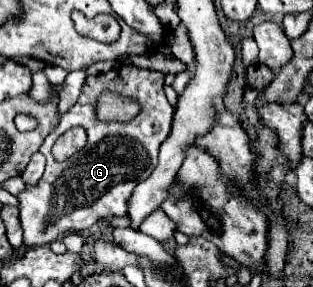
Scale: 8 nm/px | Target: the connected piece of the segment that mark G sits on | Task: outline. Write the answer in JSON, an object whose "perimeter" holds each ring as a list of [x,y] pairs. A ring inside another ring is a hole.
{"perimeter":[[[116,67],[108,73],[90,75],[84,81],[82,95],[74,107],[70,107],[60,125],[44,139],[40,153],[46,157],[46,171],[36,187],[28,187],[18,195],[20,199],[20,221],[24,229],[26,247],[50,245],[66,231],[90,229],[104,217],[122,217],[128,211],[128,197],[134,187],[144,181],[158,161],[158,149],[166,141],[172,125],[174,109],[164,93],[164,73],[144,71],[138,67]],[[102,91],[116,91],[128,97],[136,97],[140,105],[146,105],[140,117],[130,123],[96,123],[94,105]],[[82,127],[88,135],[84,149],[74,155],[74,161],[56,163],[50,149],[54,141],[68,129]],[[58,179],[58,193],[56,193]]]}

